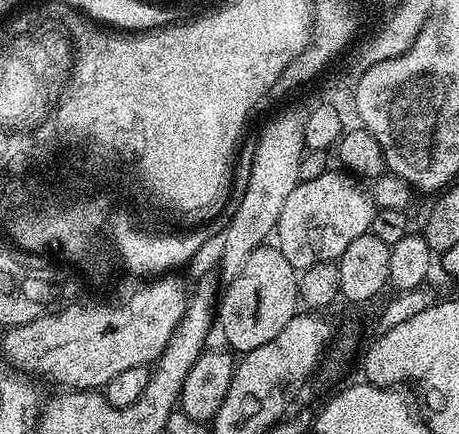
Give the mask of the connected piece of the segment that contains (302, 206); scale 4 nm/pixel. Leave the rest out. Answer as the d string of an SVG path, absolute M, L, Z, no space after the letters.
M326 170L310 180L302 180L291 190L291 195L287 197L287 202L283 202L283 208L279 210L277 227L275 229L275 246L291 262L295 269L315 266L319 262L335 262L359 238L364 232L369 231L373 221L375 205L371 199L370 193L360 188L362 185L350 173L344 170Z

